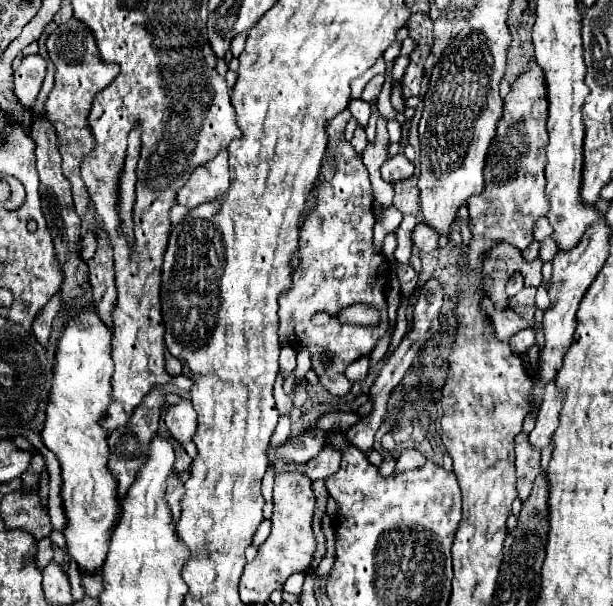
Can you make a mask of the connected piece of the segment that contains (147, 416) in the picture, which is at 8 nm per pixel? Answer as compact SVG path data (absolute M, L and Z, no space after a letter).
M155 388L147 394L141 406L135 408L131 420L113 432L107 434L107 444L109 444L109 462L107 468L117 480L117 498L123 498L123 492L131 486L131 480L135 480L135 472L139 472L139 464L143 464L143 452L147 452L147 444L151 442L151 436L157 432L159 420L161 420L161 406L163 406L163 390Z

